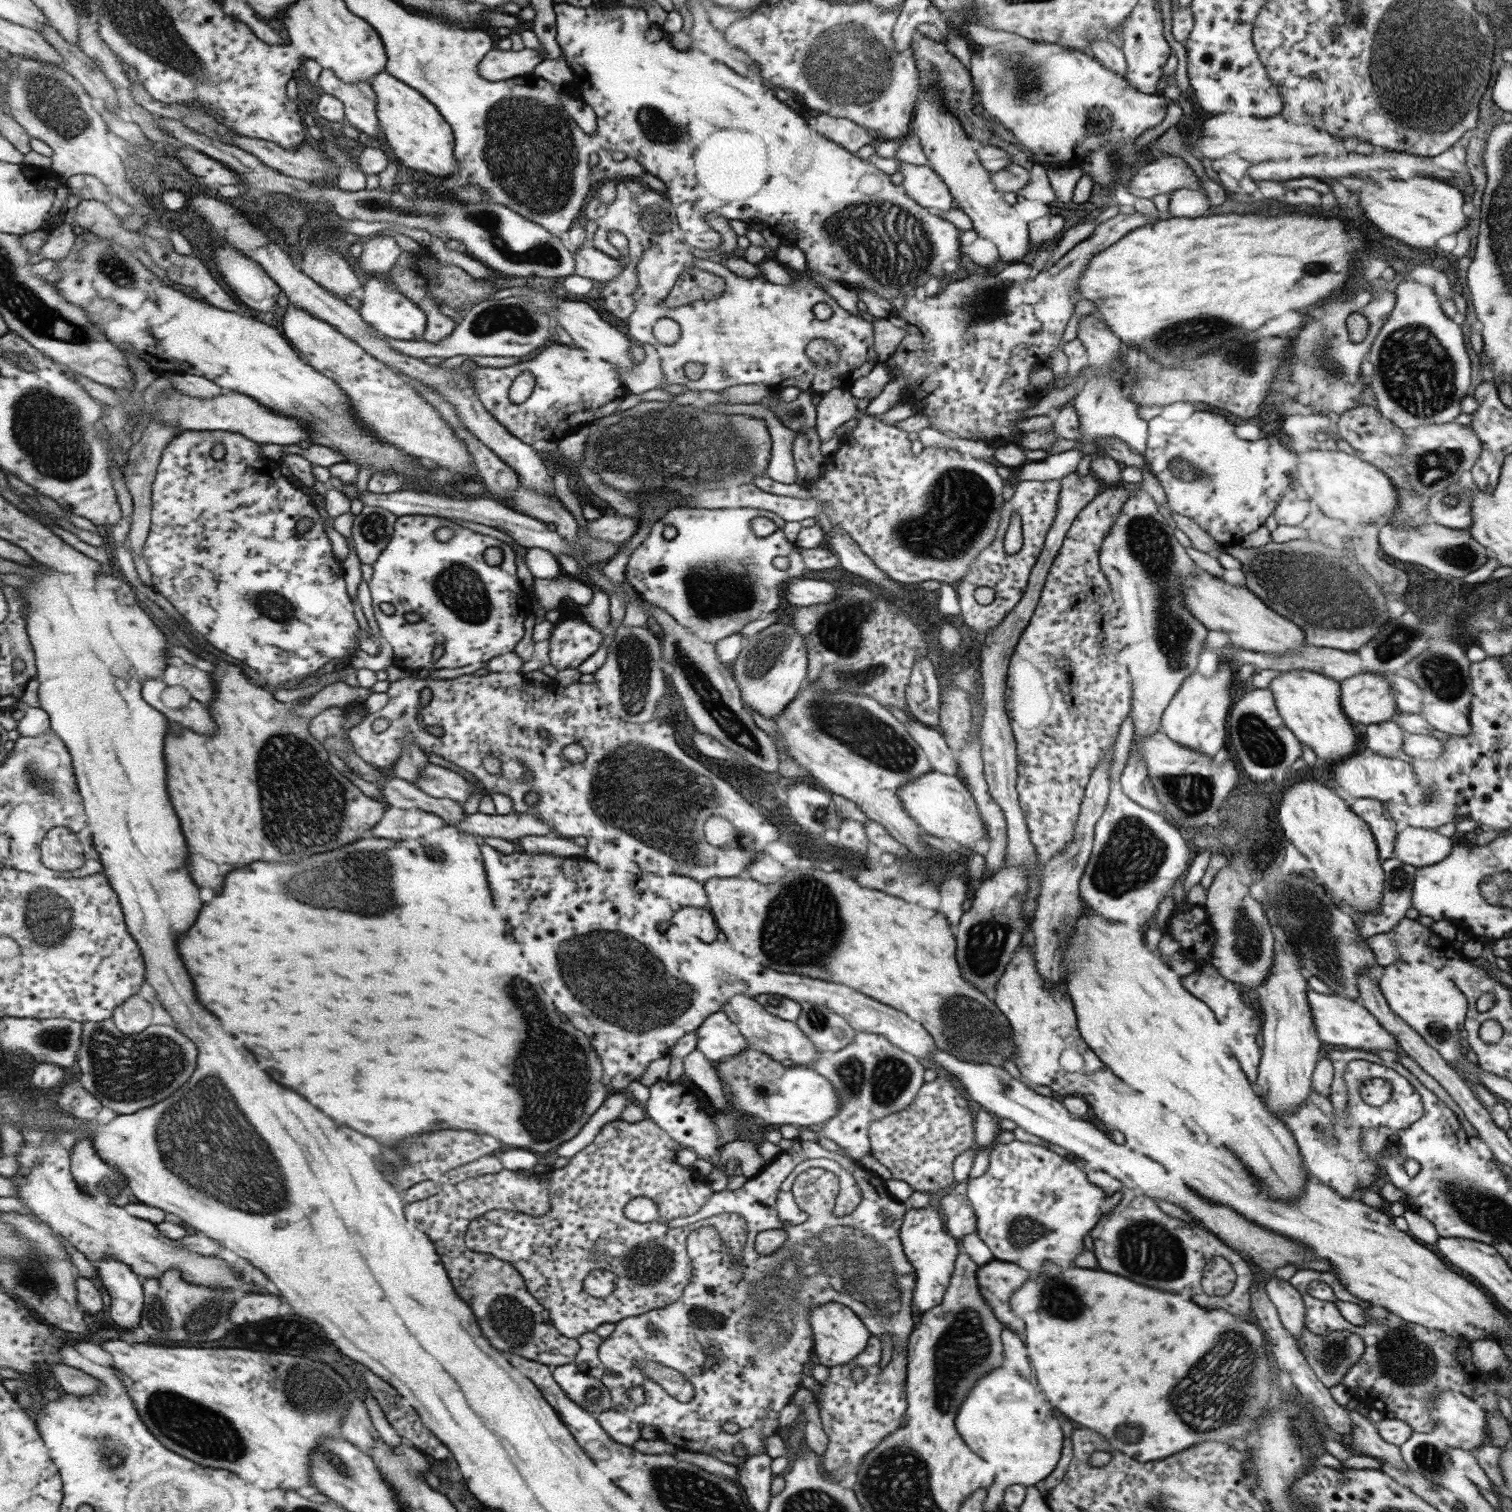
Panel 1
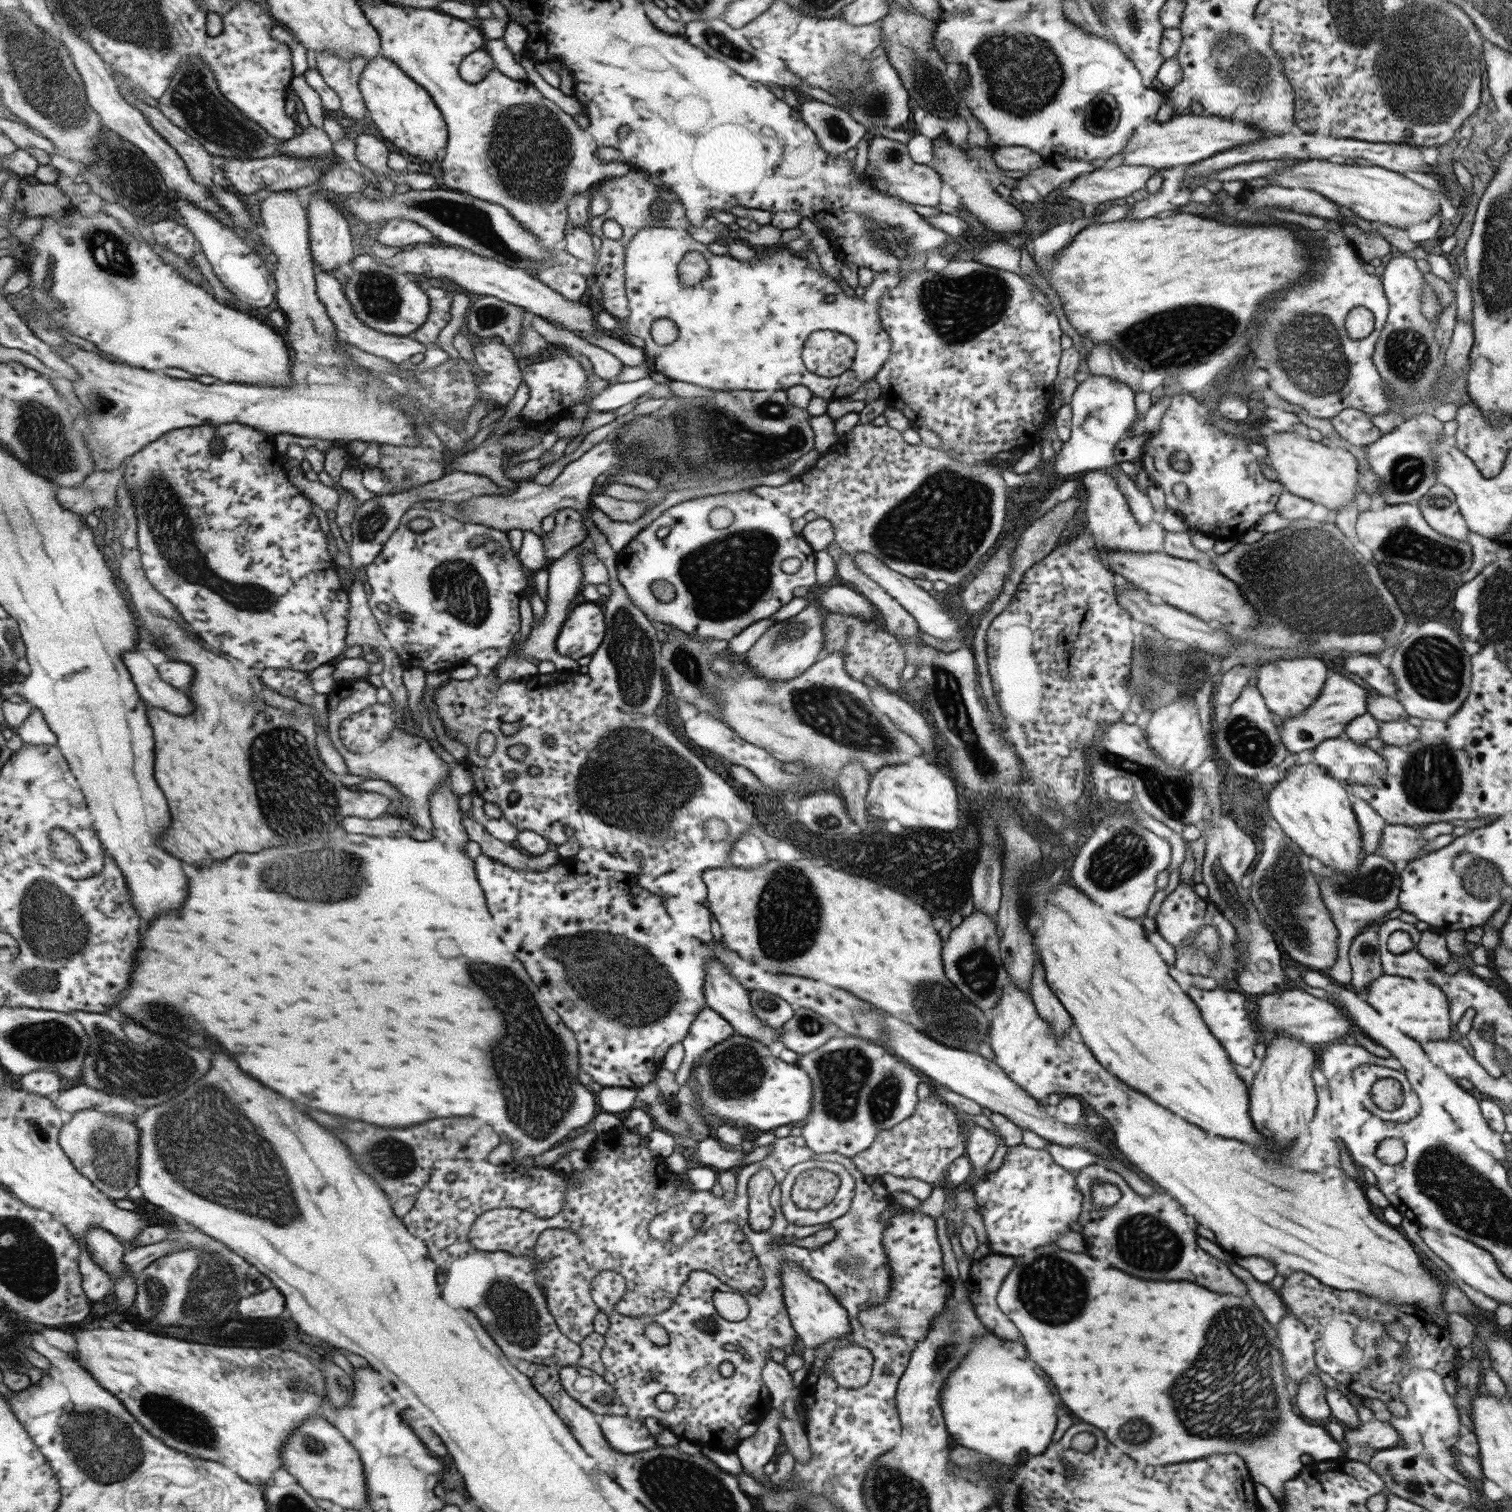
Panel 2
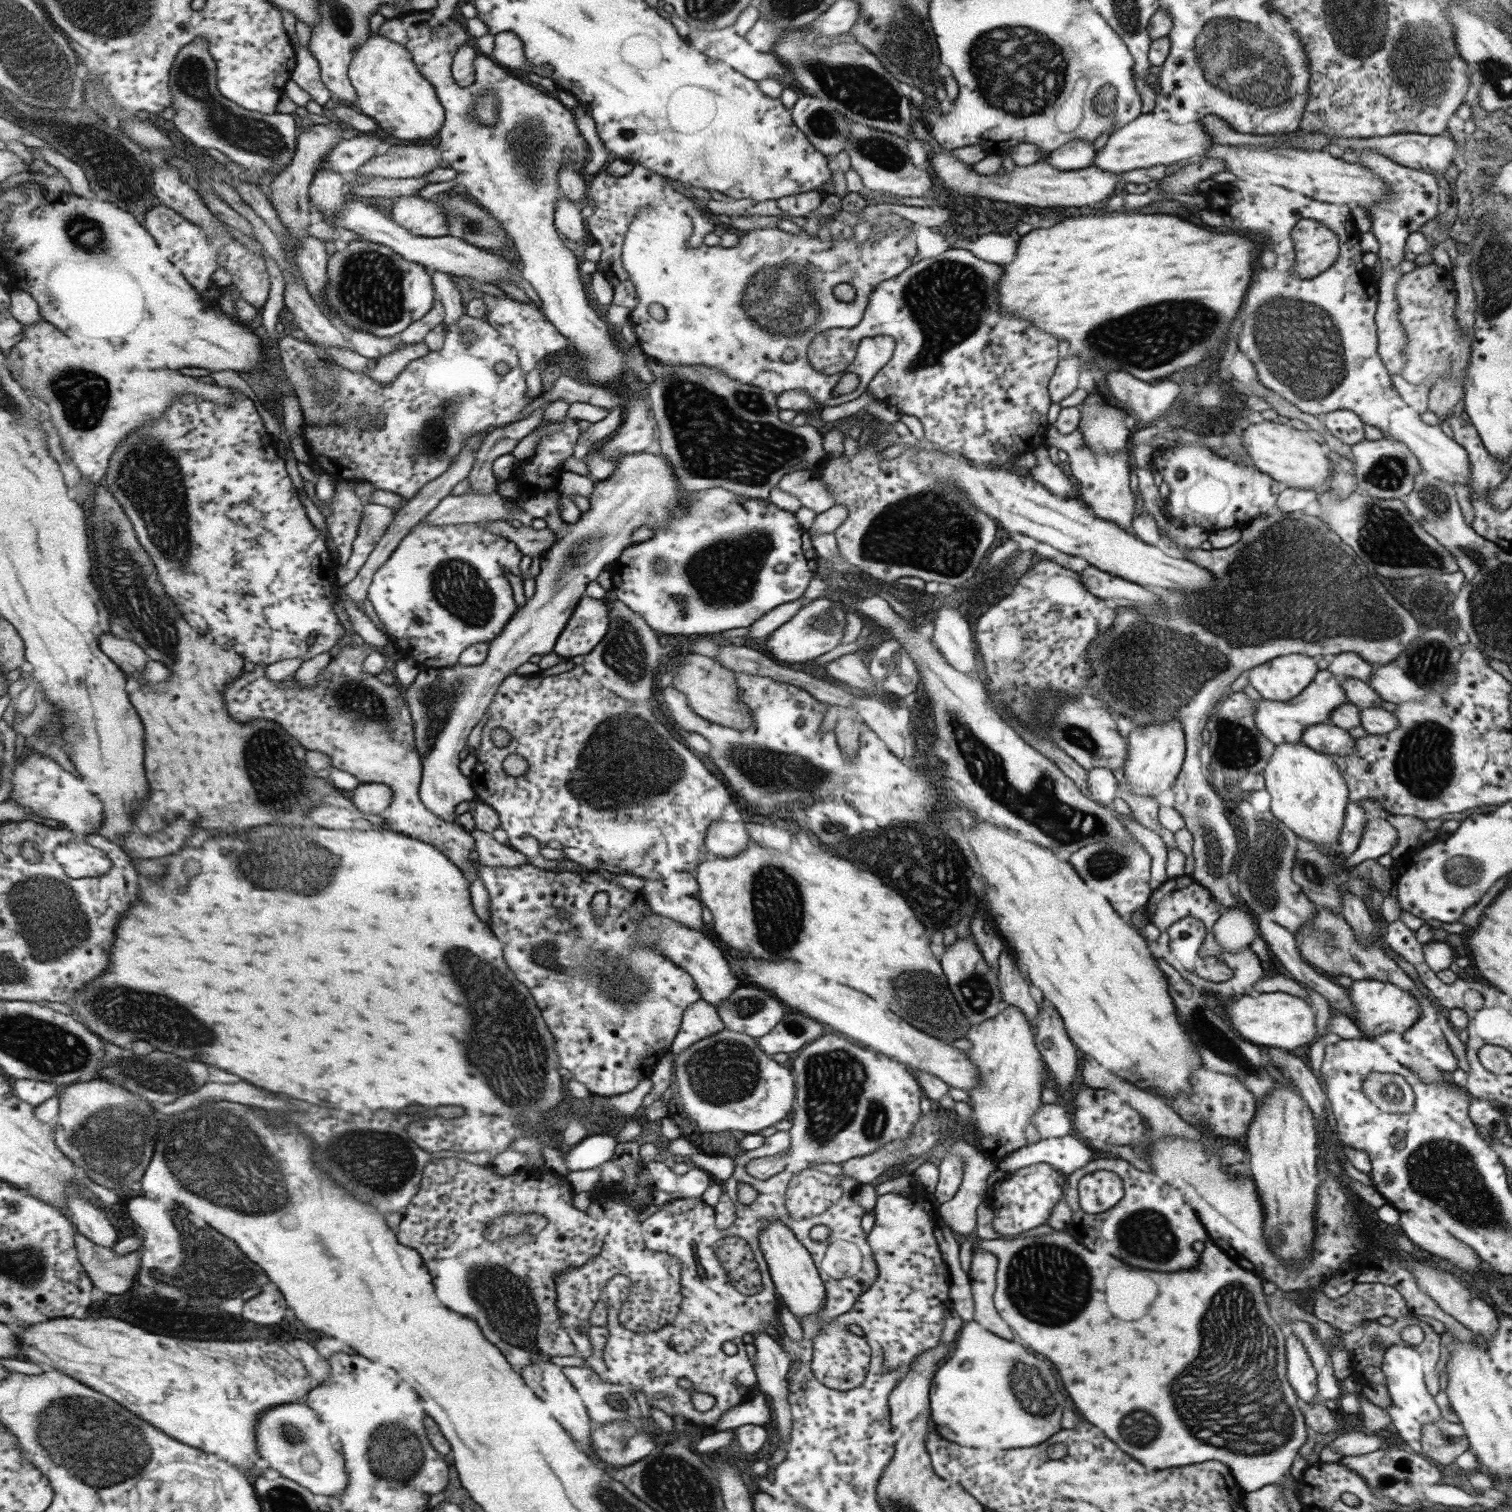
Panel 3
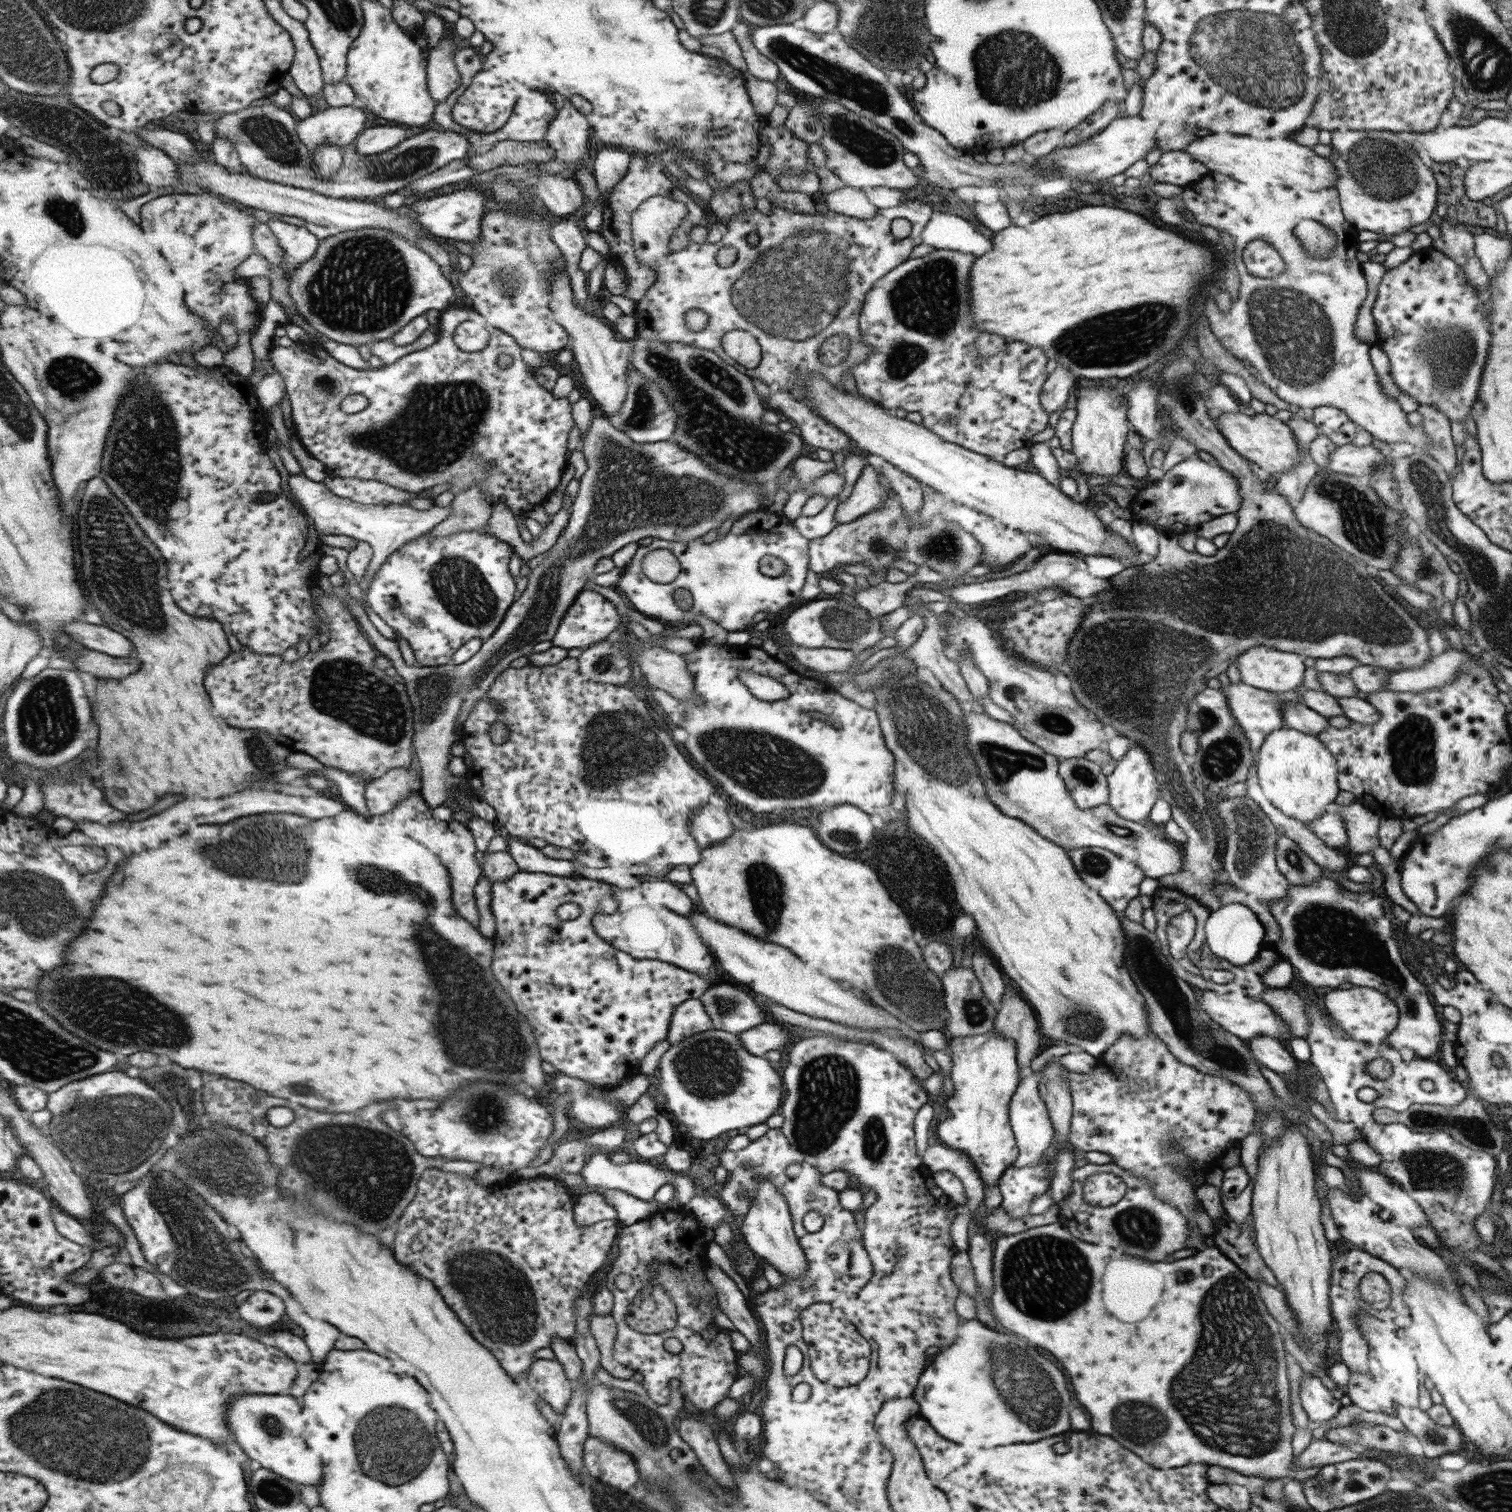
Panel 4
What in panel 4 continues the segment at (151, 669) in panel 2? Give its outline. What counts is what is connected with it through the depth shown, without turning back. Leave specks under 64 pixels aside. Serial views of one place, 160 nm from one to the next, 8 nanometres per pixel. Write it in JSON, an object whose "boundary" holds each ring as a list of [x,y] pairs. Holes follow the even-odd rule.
{"boundary":[[[75,621],[67,623],[64,631],[73,641],[85,645],[87,649],[101,651],[116,657],[133,657],[132,641],[107,626]]]}

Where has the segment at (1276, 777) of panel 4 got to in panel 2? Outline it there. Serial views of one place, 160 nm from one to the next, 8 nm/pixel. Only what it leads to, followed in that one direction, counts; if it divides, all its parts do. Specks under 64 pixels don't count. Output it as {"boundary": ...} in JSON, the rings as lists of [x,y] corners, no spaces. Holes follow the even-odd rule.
{"boundary":[[[1318,764],[1291,765],[1267,796],[1267,812],[1281,830],[1306,854],[1335,873],[1350,875],[1363,858],[1360,832],[1349,791]]]}

